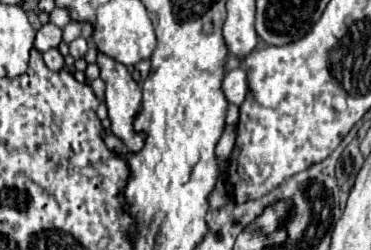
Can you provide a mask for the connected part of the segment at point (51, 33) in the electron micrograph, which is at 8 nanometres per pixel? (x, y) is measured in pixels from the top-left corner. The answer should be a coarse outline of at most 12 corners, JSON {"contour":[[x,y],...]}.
{"contour":[[46,24],[38,30],[34,48],[46,52],[62,42],[62,28]]}

